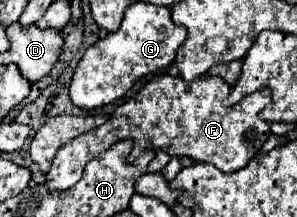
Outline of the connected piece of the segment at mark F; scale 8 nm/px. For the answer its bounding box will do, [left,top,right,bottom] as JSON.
[45,74,271,192]

